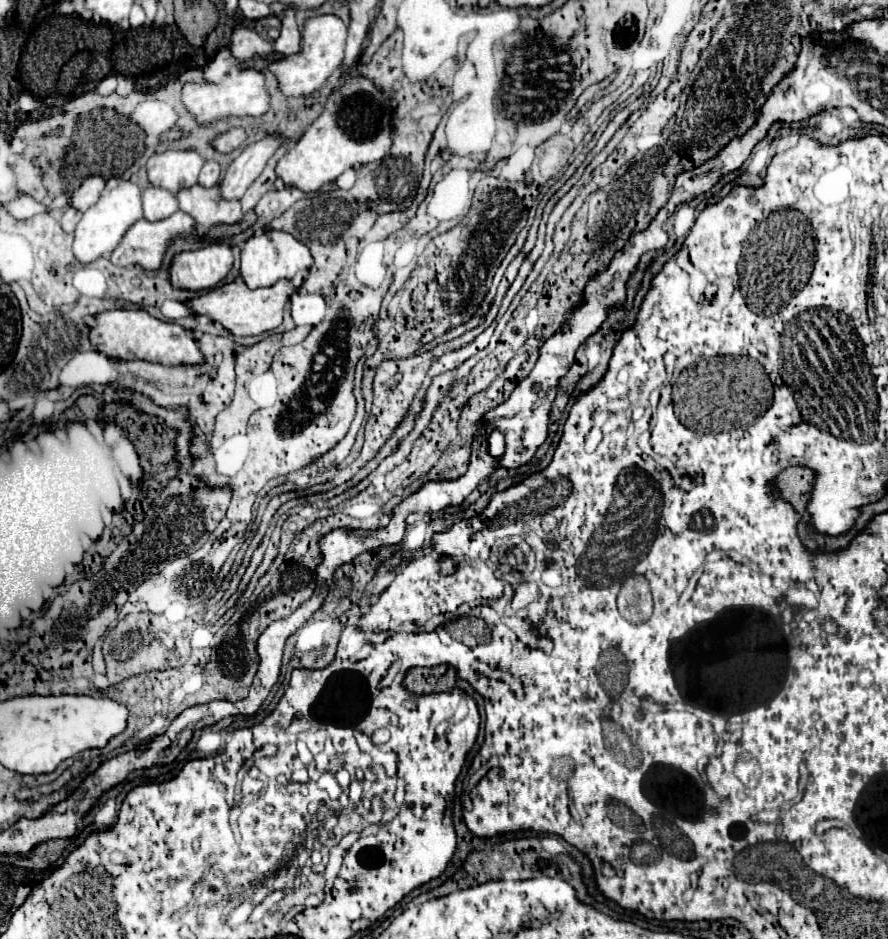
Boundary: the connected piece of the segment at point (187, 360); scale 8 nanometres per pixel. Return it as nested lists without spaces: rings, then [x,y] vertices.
[[[113,308],[103,310],[95,316],[95,326],[89,330],[89,342],[109,358],[121,360],[149,360],[161,364],[201,364],[203,354],[193,338],[185,328],[175,322],[159,320],[151,316],[143,308],[127,310],[127,308]]]

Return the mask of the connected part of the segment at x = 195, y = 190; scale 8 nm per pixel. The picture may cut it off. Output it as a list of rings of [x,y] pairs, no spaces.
[[[201,184],[181,188],[177,200],[183,212],[207,228],[215,224],[235,224],[243,218],[241,204],[237,200],[221,200],[219,184],[213,188],[205,188]]]

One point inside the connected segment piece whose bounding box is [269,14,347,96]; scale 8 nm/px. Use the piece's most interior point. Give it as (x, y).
(324, 37)

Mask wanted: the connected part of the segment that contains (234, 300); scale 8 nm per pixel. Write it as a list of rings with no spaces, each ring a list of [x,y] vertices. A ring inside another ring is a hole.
[[[237,278],[233,282],[207,290],[205,294],[201,294],[197,298],[191,298],[185,304],[195,314],[207,316],[207,318],[223,324],[233,336],[259,336],[263,332],[275,330],[281,324],[283,304],[285,304],[285,300],[289,300],[289,296],[293,292],[295,292],[295,288],[291,288],[291,286],[287,286],[287,292],[285,292],[285,280],[279,280],[277,284],[267,286],[267,288],[251,290],[251,288],[247,288],[247,284],[241,278]]]

